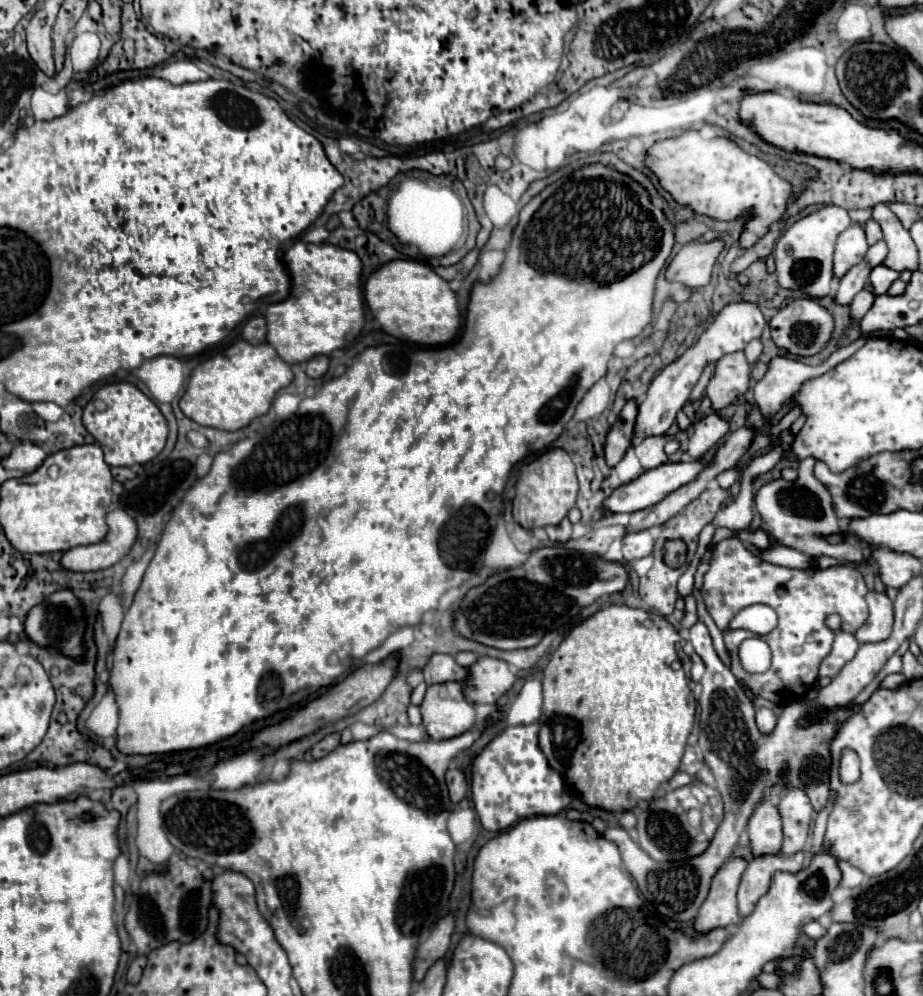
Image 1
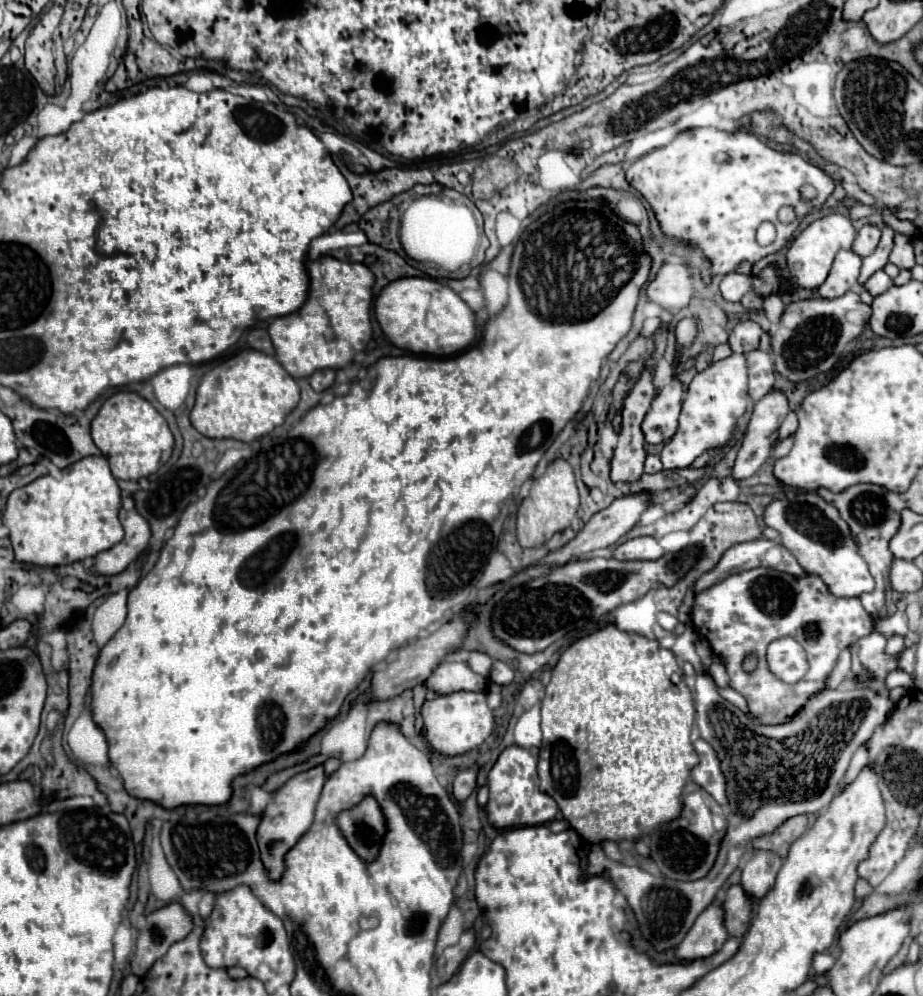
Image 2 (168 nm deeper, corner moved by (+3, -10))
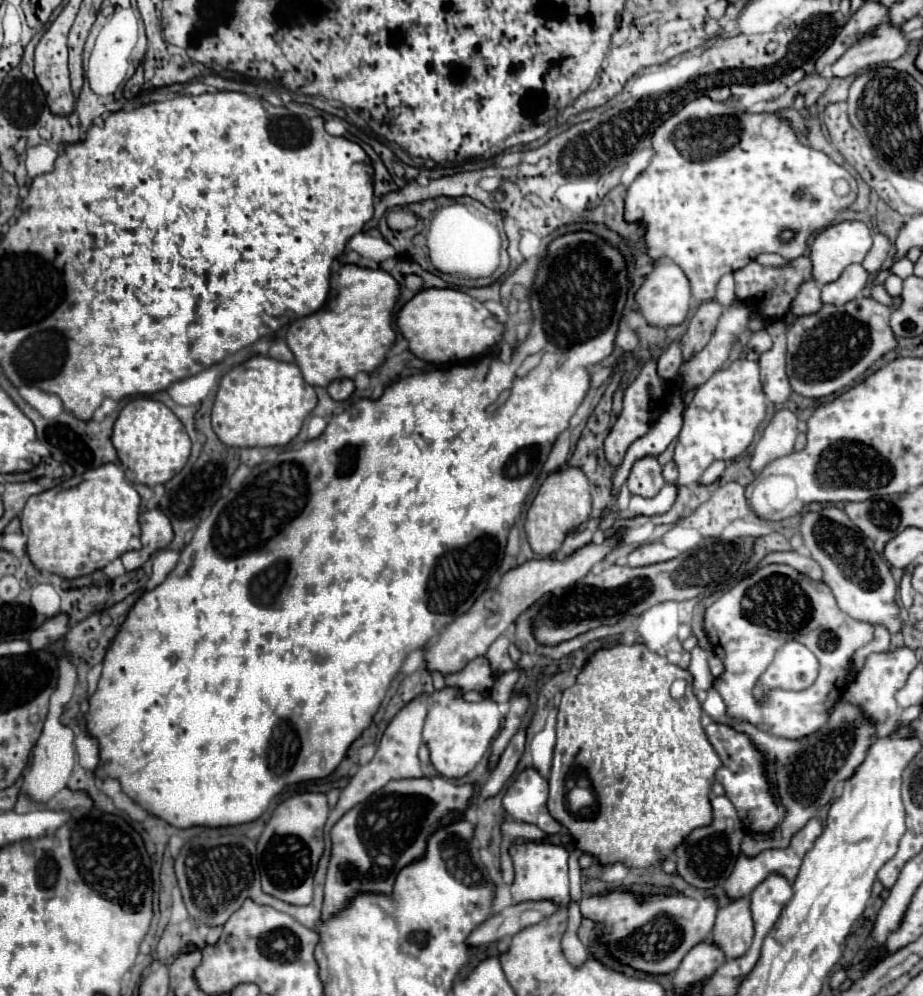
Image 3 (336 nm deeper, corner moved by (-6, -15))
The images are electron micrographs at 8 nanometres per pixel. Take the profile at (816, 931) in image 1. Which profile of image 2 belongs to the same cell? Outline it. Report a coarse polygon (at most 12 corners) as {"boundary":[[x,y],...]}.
{"boundary":[[828,952],[814,954],[814,972],[824,974],[834,966],[834,956]]}

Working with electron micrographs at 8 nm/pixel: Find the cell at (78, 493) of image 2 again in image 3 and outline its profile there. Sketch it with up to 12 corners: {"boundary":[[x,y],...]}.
{"boundary":[[115,463],[33,495],[37,569],[75,579],[141,547],[141,497]]}

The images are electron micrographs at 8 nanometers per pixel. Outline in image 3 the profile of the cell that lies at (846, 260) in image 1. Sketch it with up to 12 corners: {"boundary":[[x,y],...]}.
{"boundary":[[855,263],[821,287],[821,301],[849,303],[861,295],[869,273]]}

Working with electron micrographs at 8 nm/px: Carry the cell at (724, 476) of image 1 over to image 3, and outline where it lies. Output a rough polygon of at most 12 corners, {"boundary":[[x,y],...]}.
{"boundary":[[779,411],[755,445],[751,471],[793,453],[797,417]]}

